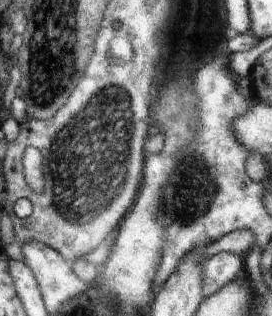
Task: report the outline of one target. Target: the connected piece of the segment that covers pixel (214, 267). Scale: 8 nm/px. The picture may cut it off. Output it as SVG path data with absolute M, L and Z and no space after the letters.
M229 252L213 254L204 263L204 286L202 292L204 297L215 293L227 282L239 277L241 269L245 272L245 255L237 255Z

